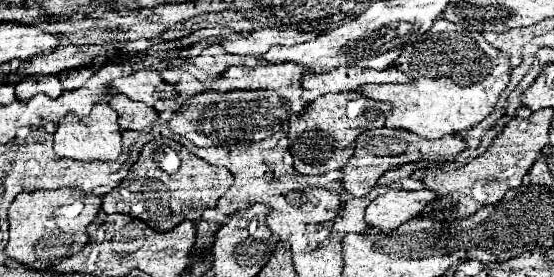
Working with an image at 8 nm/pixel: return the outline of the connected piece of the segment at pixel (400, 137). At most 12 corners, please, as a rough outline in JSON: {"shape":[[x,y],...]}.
{"shape":[[365,130],[343,168],[345,190],[365,196],[391,168],[455,156],[463,136],[423,140]]}

